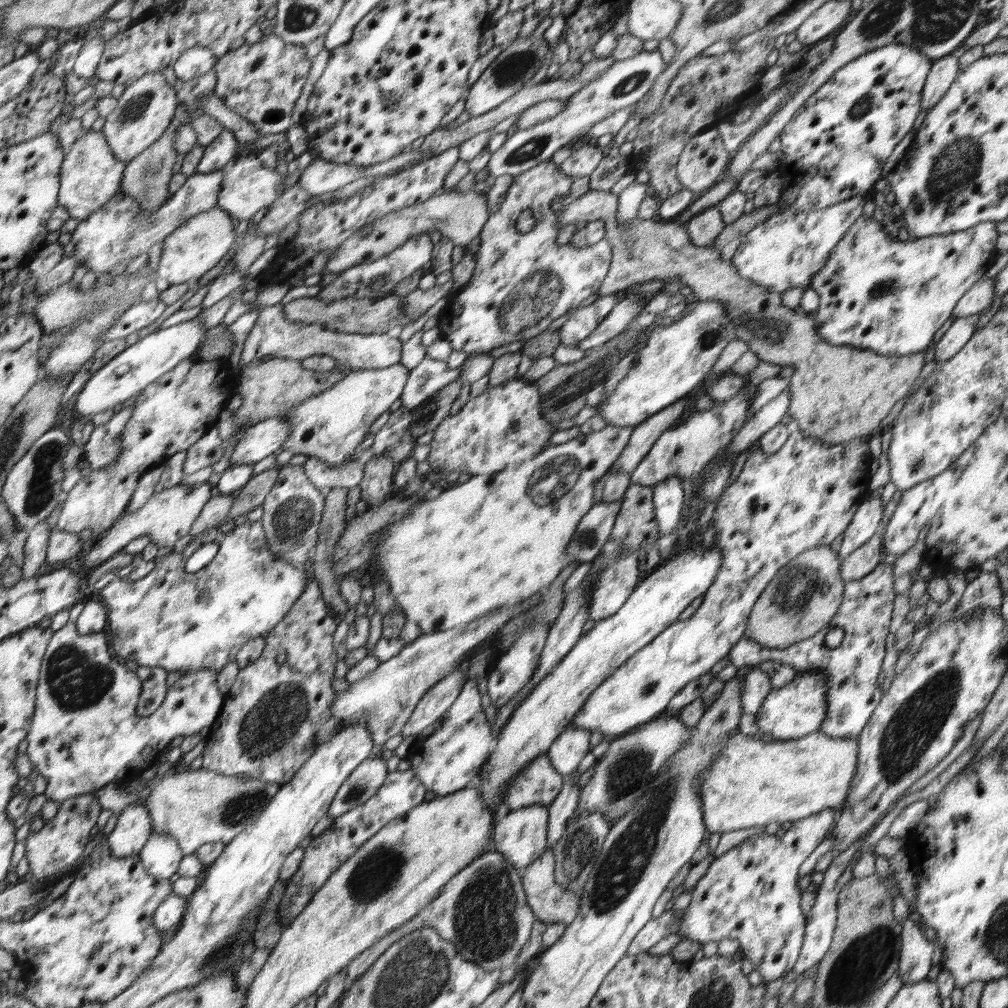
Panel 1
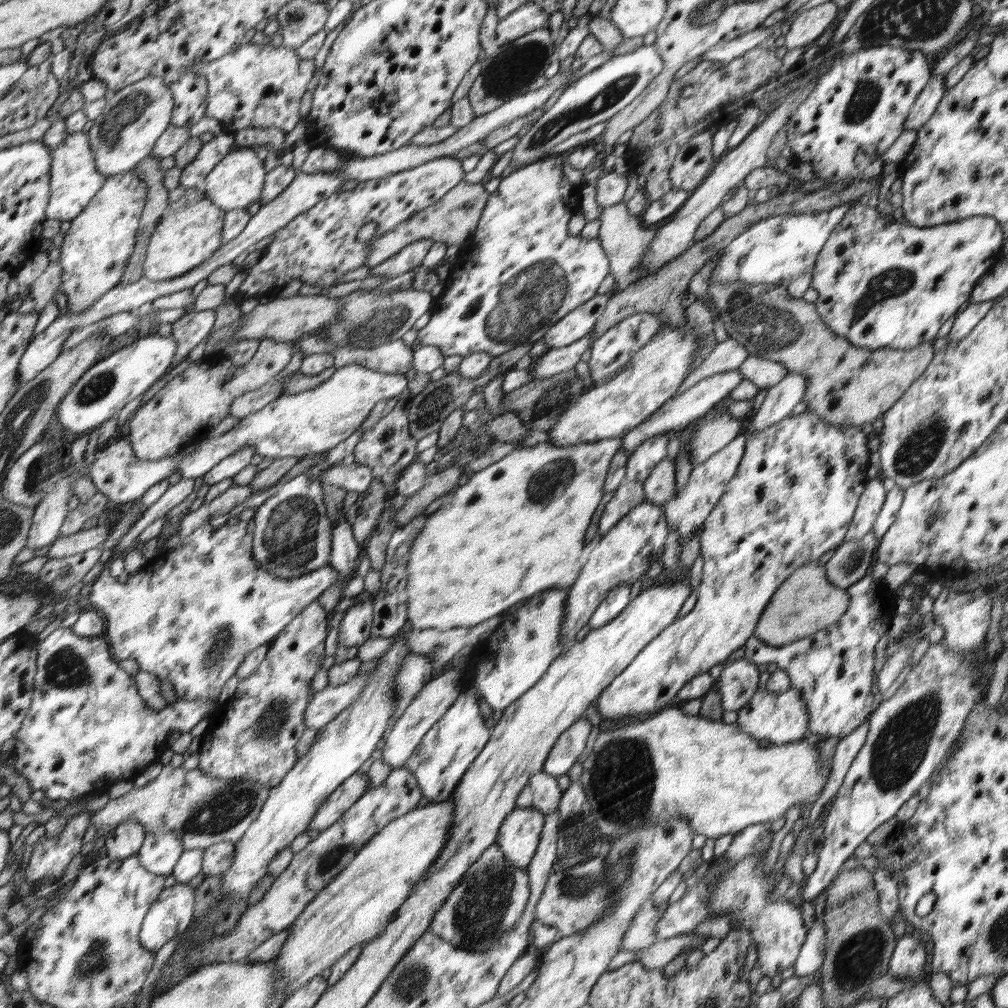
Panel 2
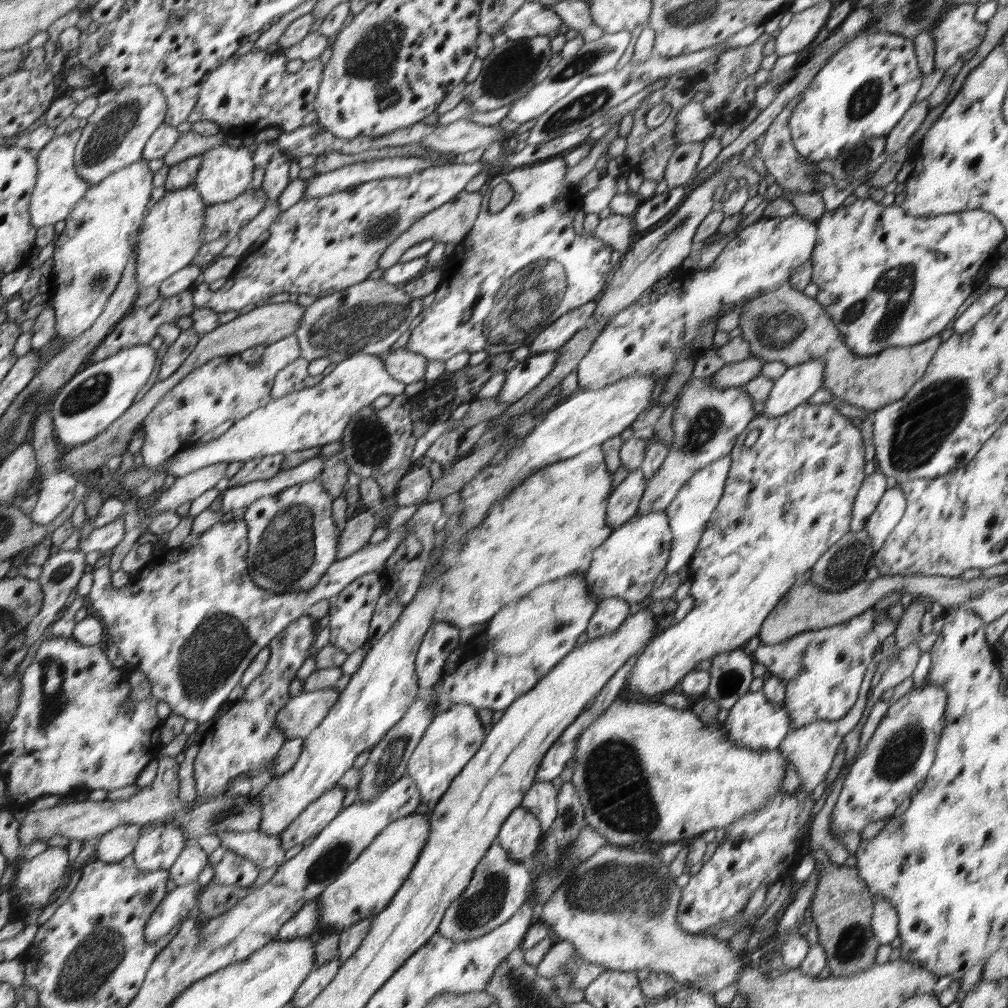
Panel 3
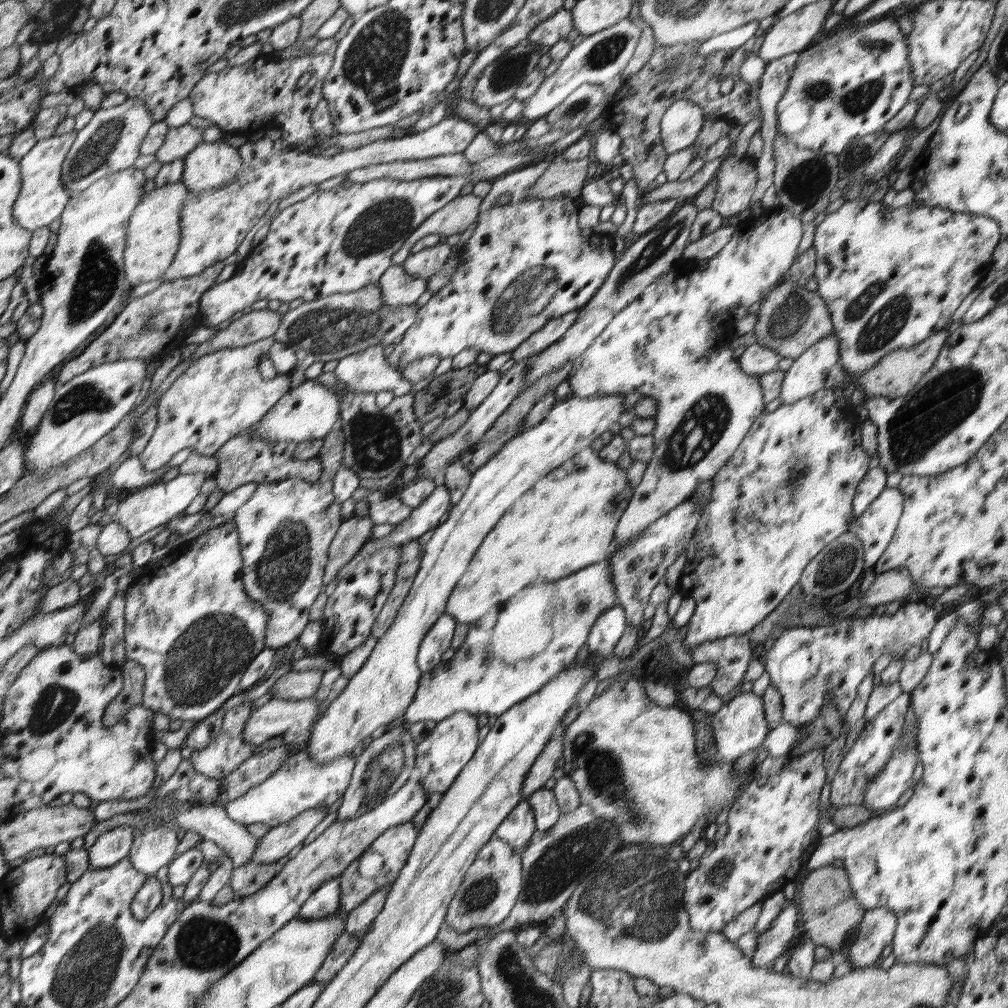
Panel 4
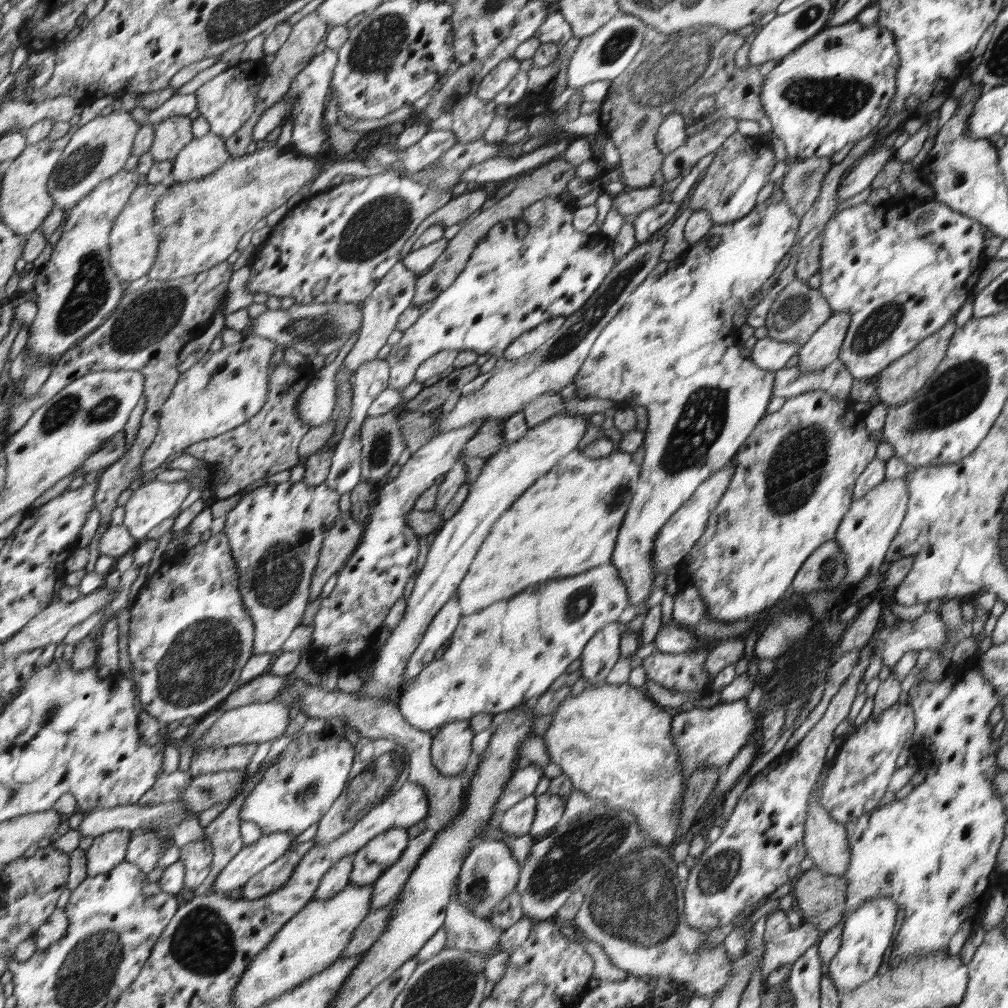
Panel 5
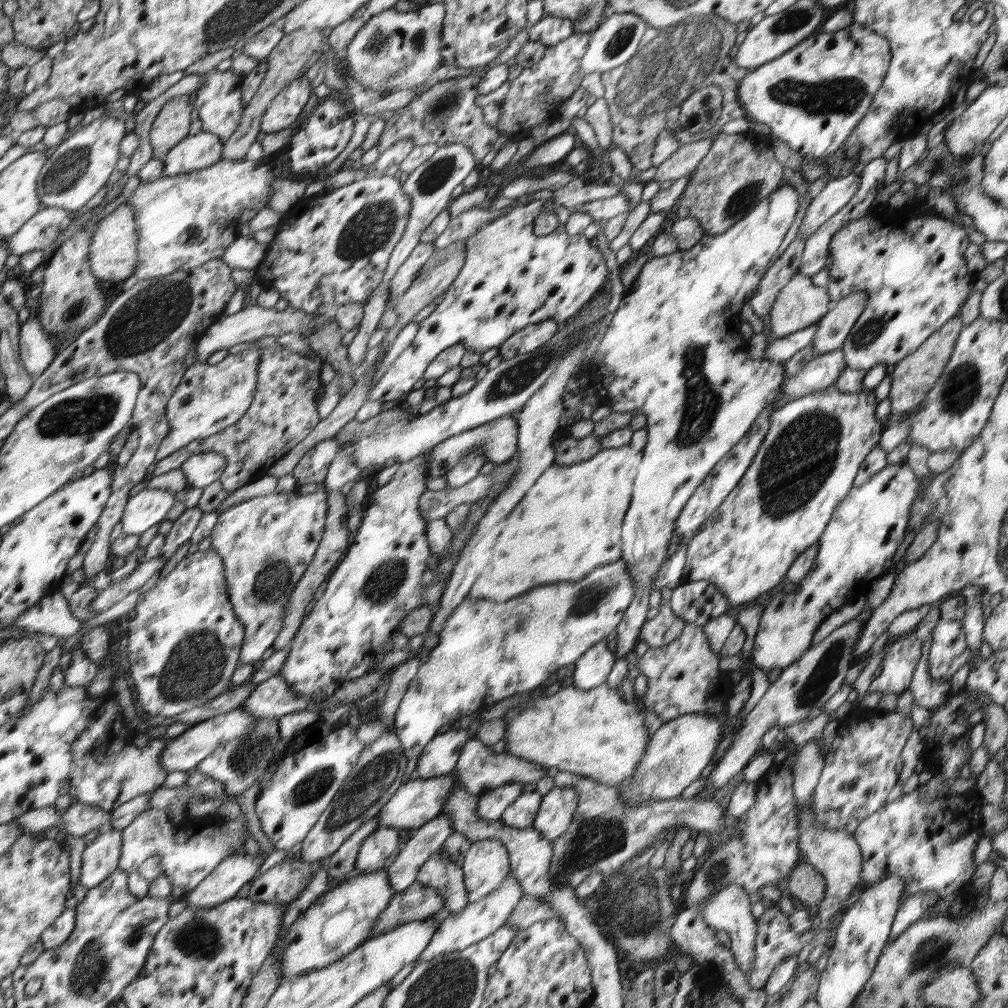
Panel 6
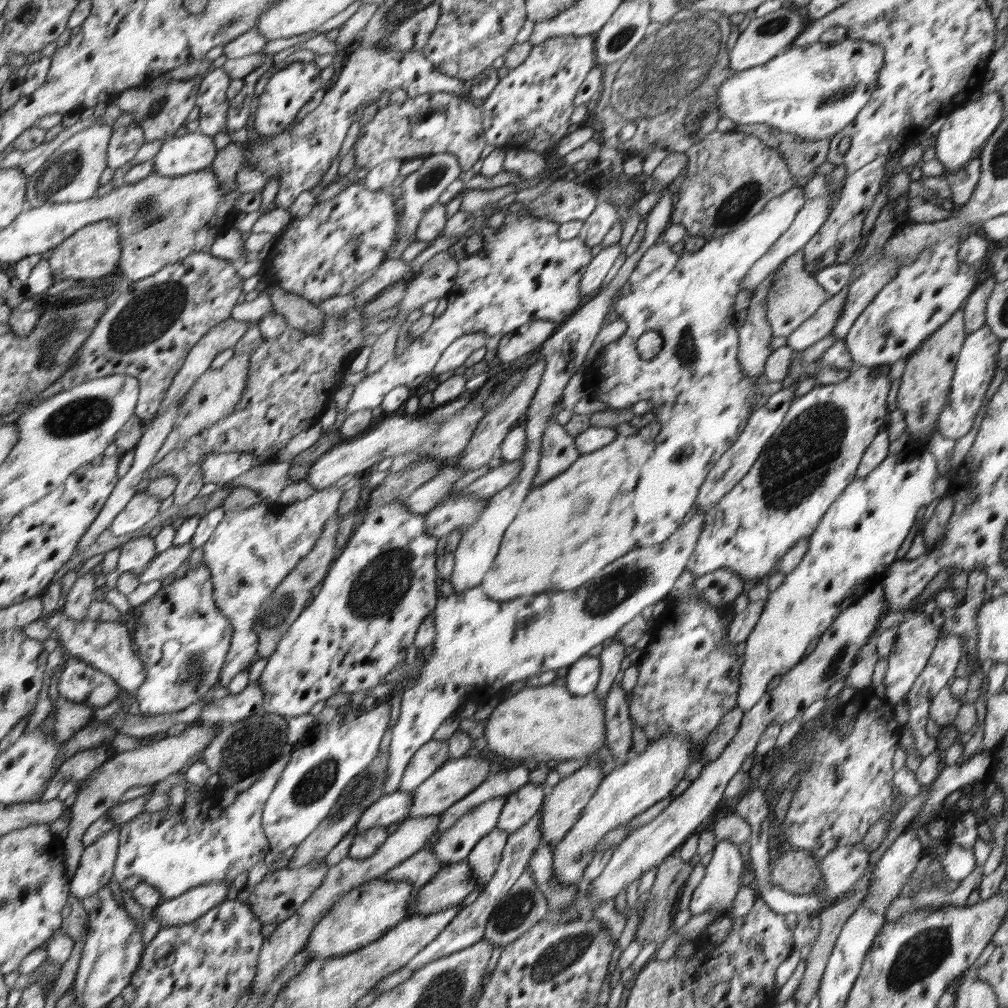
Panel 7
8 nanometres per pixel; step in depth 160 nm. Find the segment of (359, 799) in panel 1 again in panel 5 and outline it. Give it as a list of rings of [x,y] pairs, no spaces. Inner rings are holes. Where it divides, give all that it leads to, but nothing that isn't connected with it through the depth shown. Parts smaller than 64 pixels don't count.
[[[274,832],[240,849],[211,884],[214,894],[225,896],[238,886],[244,886],[250,878],[288,853],[295,839],[292,832]]]

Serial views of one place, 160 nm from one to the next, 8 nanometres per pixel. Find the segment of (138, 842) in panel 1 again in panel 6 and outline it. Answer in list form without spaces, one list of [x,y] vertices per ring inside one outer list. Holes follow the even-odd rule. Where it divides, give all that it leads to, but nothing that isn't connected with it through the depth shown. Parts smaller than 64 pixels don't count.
[[[106,829],[87,846],[81,873],[81,883],[84,886],[96,889],[110,879],[110,874],[116,872],[120,865],[123,841],[122,831]]]

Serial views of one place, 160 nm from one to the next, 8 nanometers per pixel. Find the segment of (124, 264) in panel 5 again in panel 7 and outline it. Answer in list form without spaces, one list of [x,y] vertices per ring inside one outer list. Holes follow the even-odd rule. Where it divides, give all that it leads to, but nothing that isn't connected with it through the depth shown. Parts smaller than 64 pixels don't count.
[[[106,219],[89,224],[73,234],[53,250],[49,261],[54,271],[55,280],[72,278],[78,281],[93,281],[97,278],[104,278],[104,276],[118,274],[120,251],[118,227],[115,222]]]

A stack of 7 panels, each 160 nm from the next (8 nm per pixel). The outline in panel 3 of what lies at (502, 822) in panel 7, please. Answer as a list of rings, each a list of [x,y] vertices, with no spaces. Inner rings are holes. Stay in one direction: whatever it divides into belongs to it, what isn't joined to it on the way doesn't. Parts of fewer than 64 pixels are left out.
[[[520,806],[505,820],[496,843],[509,852],[511,859],[526,862],[540,846],[542,835],[541,821],[537,815]]]

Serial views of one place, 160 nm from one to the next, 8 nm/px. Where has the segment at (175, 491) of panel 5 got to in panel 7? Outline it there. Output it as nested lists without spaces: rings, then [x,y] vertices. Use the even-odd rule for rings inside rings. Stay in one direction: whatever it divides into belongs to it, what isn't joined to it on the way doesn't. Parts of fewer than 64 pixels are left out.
[[[146,492],[135,495],[111,522],[108,533],[112,536],[122,536],[138,530],[158,514],[160,505],[160,499]]]

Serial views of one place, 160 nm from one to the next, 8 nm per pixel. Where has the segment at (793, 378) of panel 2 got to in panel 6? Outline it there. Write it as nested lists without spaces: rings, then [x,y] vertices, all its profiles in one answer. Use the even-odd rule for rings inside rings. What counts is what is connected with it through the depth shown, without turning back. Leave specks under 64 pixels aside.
[[[858,289],[832,304],[830,311],[818,323],[819,327],[815,330],[812,350],[816,351],[817,355],[820,355],[835,349],[841,349],[845,345],[845,338],[852,332],[853,325],[861,318],[861,314],[865,312],[865,305],[868,301],[869,294]]]

